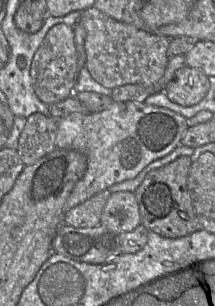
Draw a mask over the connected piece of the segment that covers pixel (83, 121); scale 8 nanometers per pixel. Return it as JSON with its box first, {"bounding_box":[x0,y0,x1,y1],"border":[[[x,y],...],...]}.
{"bounding_box":[57,102,187,212],"border":[[[115,102],[99,112],[72,113],[58,120],[57,149],[72,149],[87,159],[87,169],[65,204],[65,212],[94,194],[119,182],[133,179],[151,162],[181,145],[187,119],[166,108],[144,102]]]}

